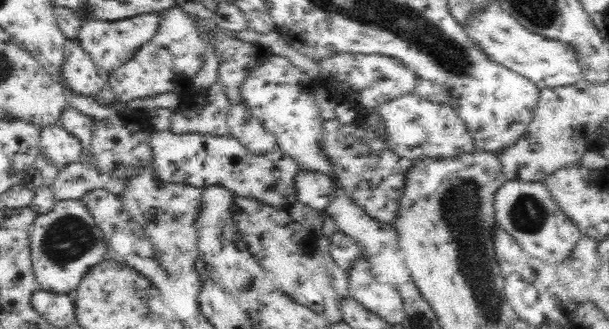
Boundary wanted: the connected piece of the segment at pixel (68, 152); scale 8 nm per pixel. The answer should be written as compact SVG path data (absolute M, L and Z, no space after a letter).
M60 124L40 130L39 152L58 169L79 161L84 155L80 140Z

